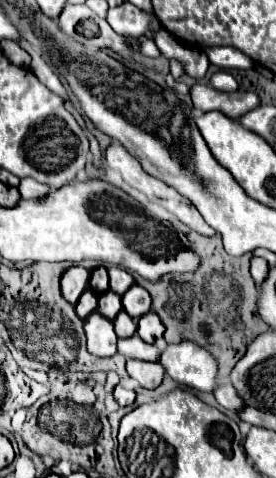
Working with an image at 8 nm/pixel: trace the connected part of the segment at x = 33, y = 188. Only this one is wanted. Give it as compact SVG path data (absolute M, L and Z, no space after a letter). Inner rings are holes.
M27 177L27 179L21 179L21 185L19 185L19 193L23 199L33 199L33 197L45 197L47 191L51 191L47 185L35 181L33 177Z

